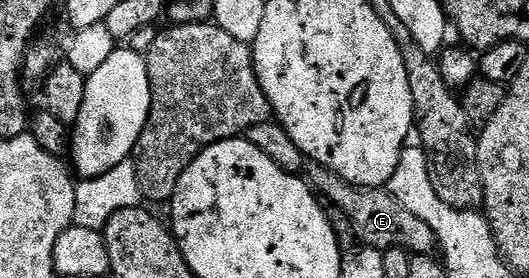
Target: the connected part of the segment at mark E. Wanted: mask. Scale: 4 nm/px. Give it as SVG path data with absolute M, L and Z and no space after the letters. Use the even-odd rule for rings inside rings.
M309 164L306 169L306 180L320 197L325 197L334 207L341 208L346 213L347 219L353 224L357 238L369 249L404 249L410 255L418 253L435 254L438 242L434 231L418 219L411 211L406 211L402 203L393 197L387 188L362 187L351 185L342 179L332 169L325 165ZM308 173L308 174L307 174ZM364 240L364 241L363 241Z

